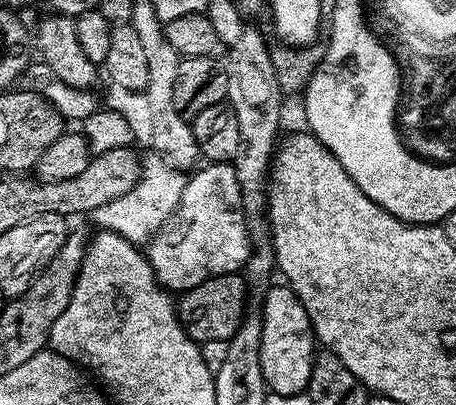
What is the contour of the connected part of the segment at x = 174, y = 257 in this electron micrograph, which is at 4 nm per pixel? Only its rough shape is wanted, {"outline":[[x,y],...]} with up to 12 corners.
{"outline":[[232,162],[186,178],[147,243],[154,280],[184,293],[249,260]]}

